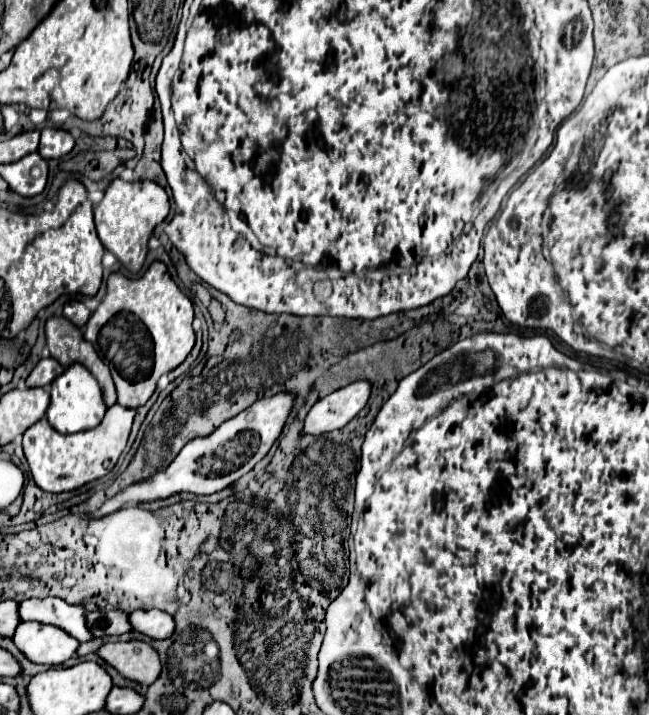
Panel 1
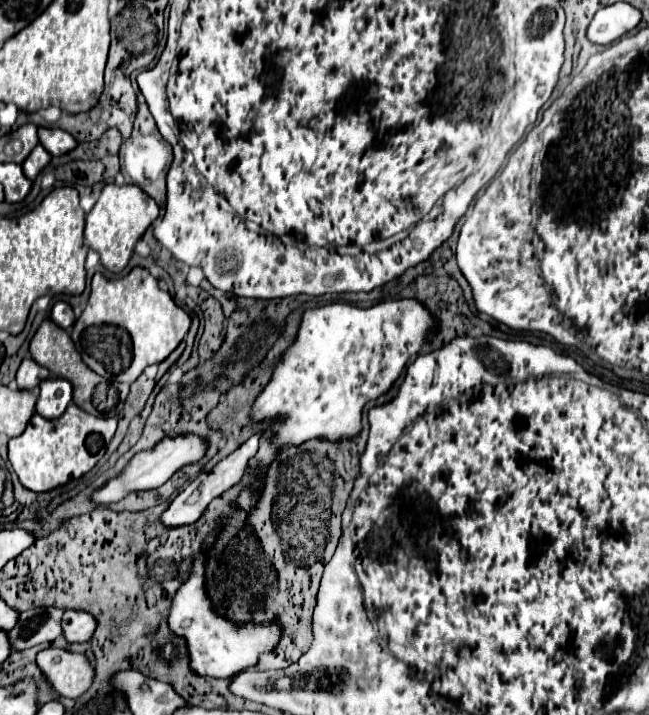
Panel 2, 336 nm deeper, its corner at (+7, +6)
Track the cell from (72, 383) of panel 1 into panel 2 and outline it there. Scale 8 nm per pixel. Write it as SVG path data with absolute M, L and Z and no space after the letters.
M50 377L48 381L40 383L36 413L46 419L60 417L60 413L64 413L70 401L72 401L72 385L60 377Z

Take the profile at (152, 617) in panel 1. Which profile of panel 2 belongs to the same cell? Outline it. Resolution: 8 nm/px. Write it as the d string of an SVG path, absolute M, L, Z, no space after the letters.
M66 611L62 617L62 635L68 643L84 643L92 637L96 619L84 611Z

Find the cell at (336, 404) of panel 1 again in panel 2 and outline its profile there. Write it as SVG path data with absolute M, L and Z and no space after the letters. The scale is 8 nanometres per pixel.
M252 435L246 443L242 443L234 453L230 453L226 459L218 461L210 471L200 473L190 485L186 485L168 505L168 509L160 515L160 523L164 527L182 527L182 525L190 525L194 521L198 521L198 517L204 513L206 505L214 499L220 497L226 489L232 489L234 485L238 485L246 473L246 463L250 457L254 457L254 453L258 451L258 437Z

